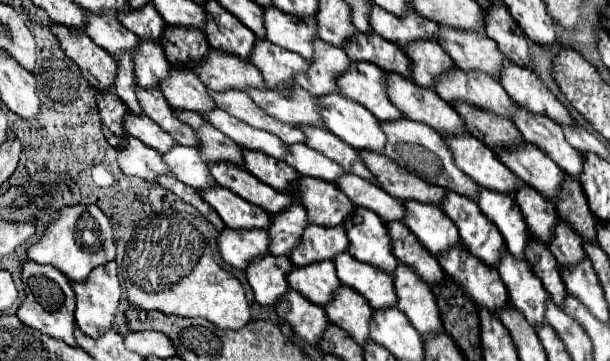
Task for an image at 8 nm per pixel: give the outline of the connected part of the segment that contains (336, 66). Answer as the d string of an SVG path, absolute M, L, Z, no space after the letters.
M320 39L314 41L314 61L310 63L310 69L306 75L298 75L296 83L304 87L308 93L326 97L332 93L340 93L340 87L336 85L338 77L346 73L346 69L352 65L344 49L336 49L334 45L328 45Z

